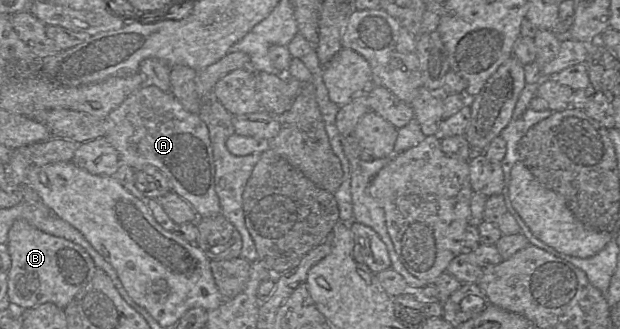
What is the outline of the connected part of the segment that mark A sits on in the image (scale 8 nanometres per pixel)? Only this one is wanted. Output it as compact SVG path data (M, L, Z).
M144 84L110 112L108 119L109 131L105 138L119 153L121 163L129 165L134 170L142 169L146 165L159 169L169 180L172 191L192 206L198 218L221 213L215 190L215 164L209 128L198 114L185 110L170 92L164 92L157 86Z

